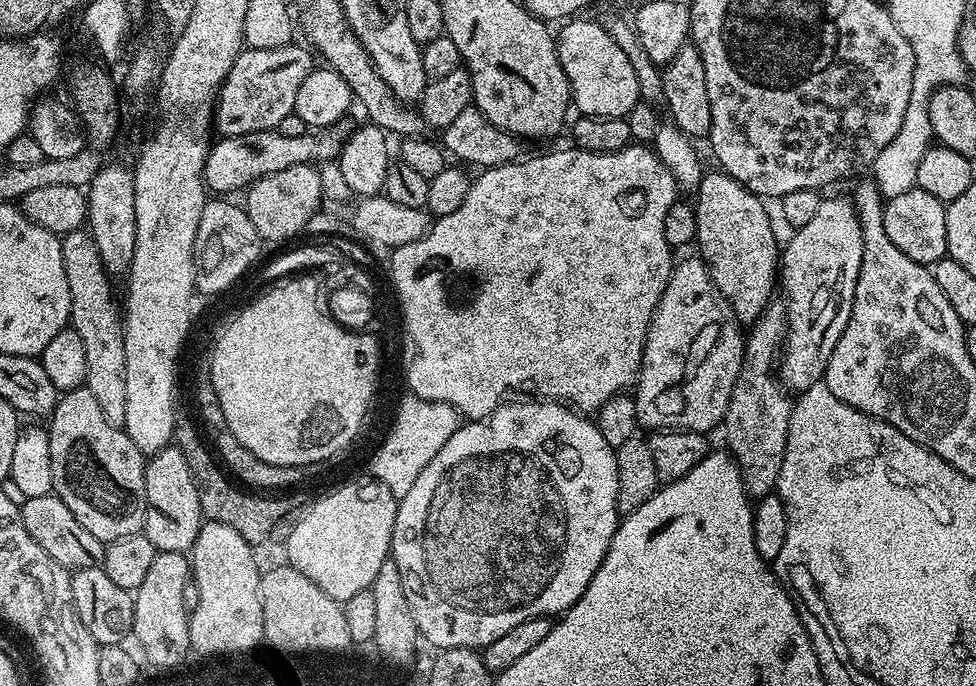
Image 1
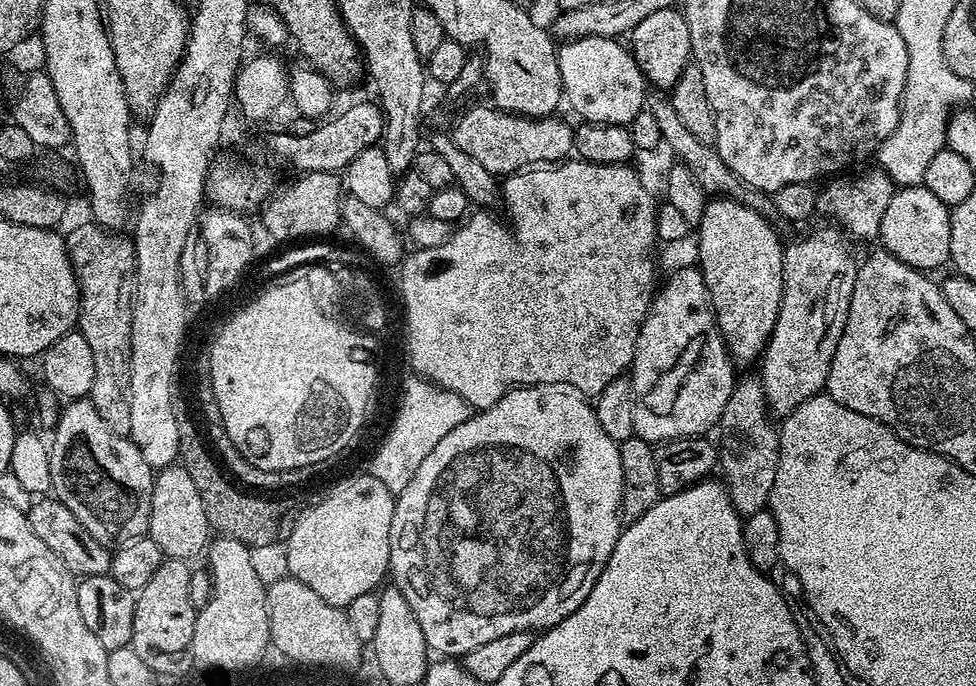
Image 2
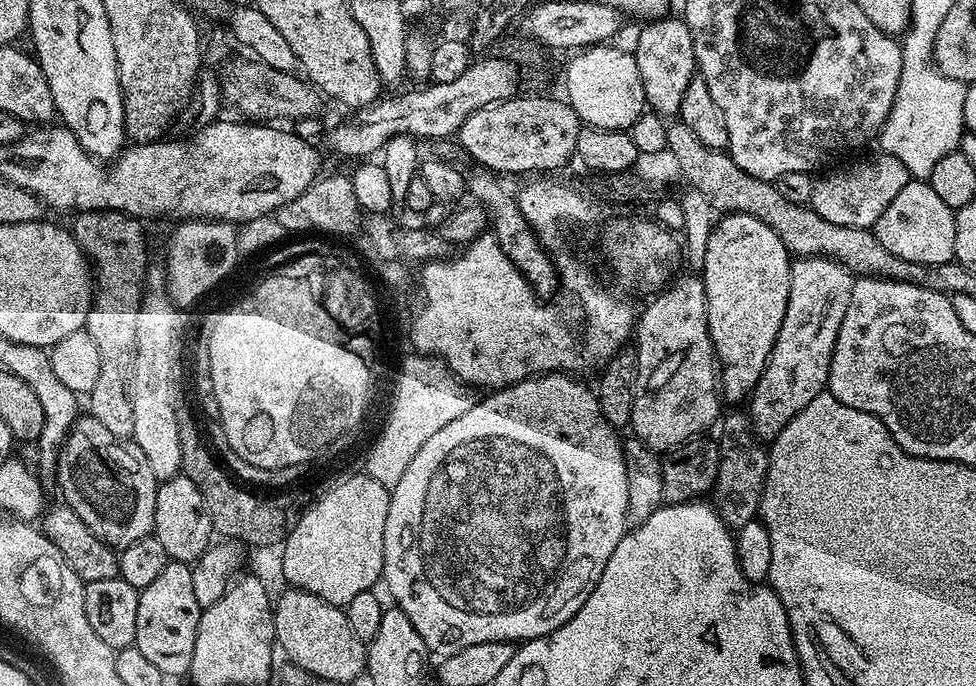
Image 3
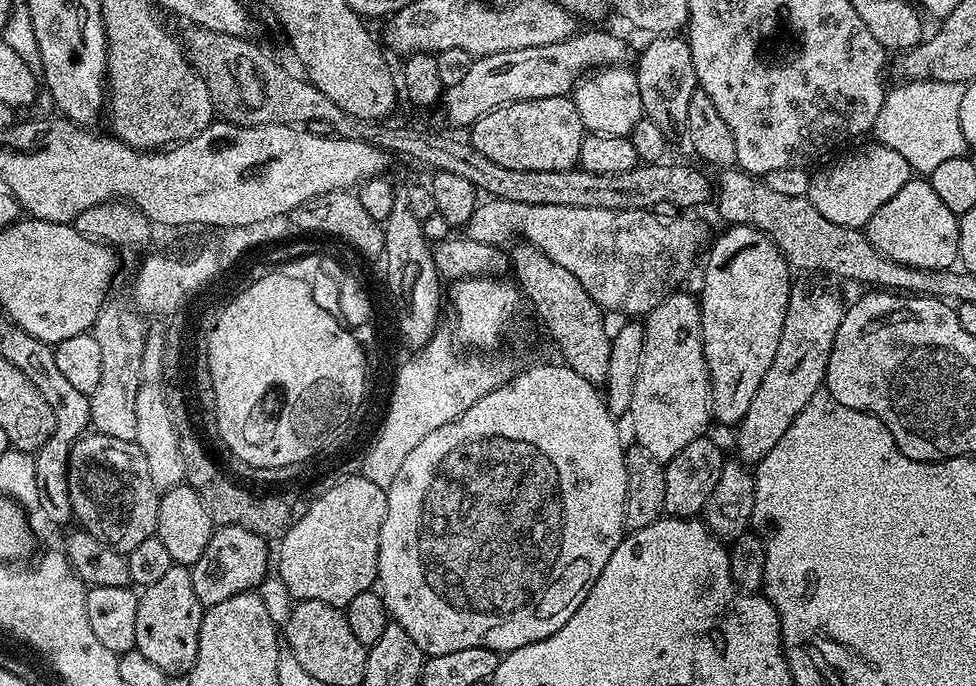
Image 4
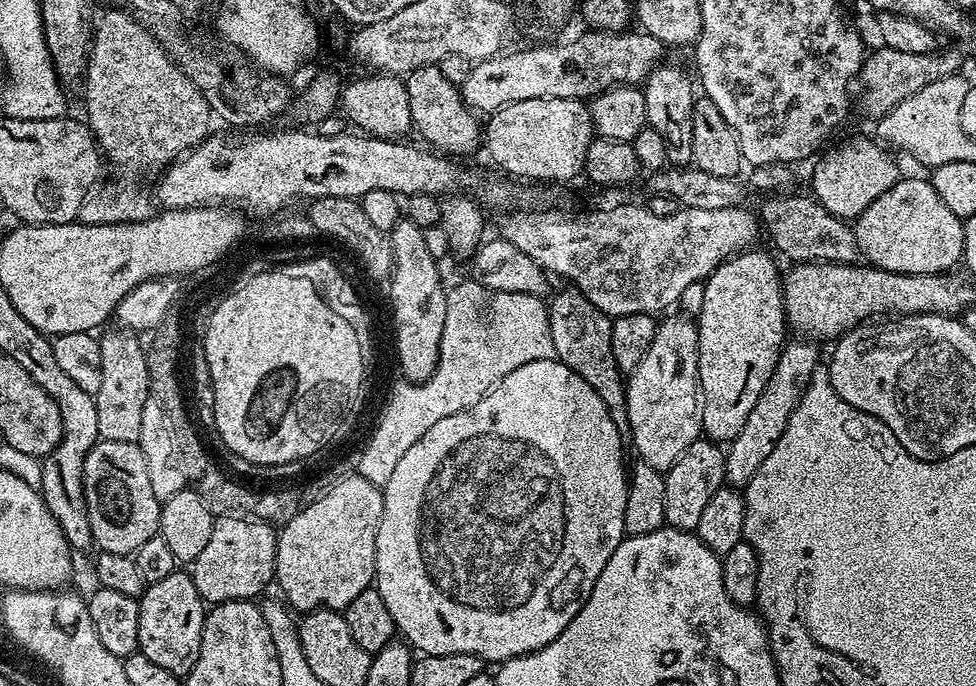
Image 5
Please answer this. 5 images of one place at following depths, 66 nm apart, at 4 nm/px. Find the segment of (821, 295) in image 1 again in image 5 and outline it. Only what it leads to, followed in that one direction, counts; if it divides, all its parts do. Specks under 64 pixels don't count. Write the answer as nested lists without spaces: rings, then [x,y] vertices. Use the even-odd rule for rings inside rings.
[[[796,338],[796,341],[785,343],[784,349],[776,363],[774,374],[770,374],[770,382],[758,394],[758,402],[754,402],[754,410],[738,430],[738,434],[727,445],[724,454],[724,479],[732,486],[746,486],[754,474],[758,474],[758,466],[770,458],[770,450],[778,446],[778,438],[782,438],[782,430],[786,430],[790,414],[800,403],[800,394],[807,385],[813,372],[817,371],[820,360],[820,352],[815,343],[804,338]]]

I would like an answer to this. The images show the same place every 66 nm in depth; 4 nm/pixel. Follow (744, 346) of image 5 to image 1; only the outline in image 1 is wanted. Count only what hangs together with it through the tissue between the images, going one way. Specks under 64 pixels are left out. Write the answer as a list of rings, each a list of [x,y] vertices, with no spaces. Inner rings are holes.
[[[715,170],[701,175],[700,185],[694,194],[696,209],[695,247],[698,255],[708,267],[714,286],[720,291],[720,296],[732,307],[732,313],[741,325],[751,325],[764,312],[773,299],[772,287],[778,284],[778,244],[776,248],[776,232],[772,229],[772,220],[764,209],[765,201],[755,196],[746,186],[742,186],[733,176],[727,176],[723,170]]]

